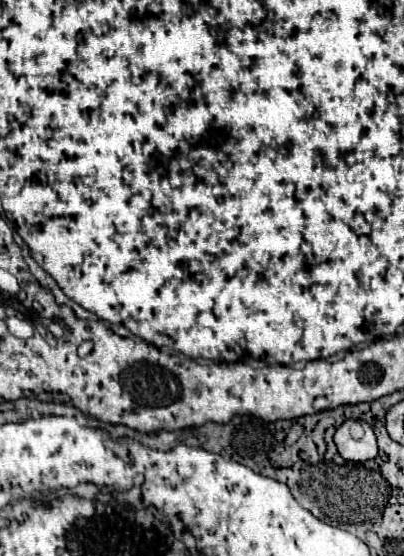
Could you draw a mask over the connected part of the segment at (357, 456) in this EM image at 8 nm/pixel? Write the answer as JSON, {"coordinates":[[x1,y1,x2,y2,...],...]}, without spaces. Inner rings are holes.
{"coordinates":[[345,421,337,433,335,433,335,445,337,451,343,459,347,461,367,461,367,459,375,459,377,457,377,439,375,439,375,431,371,429,371,425,367,425,365,421,361,423,365,429,365,435,361,439,353,439,349,433,349,421]]}

